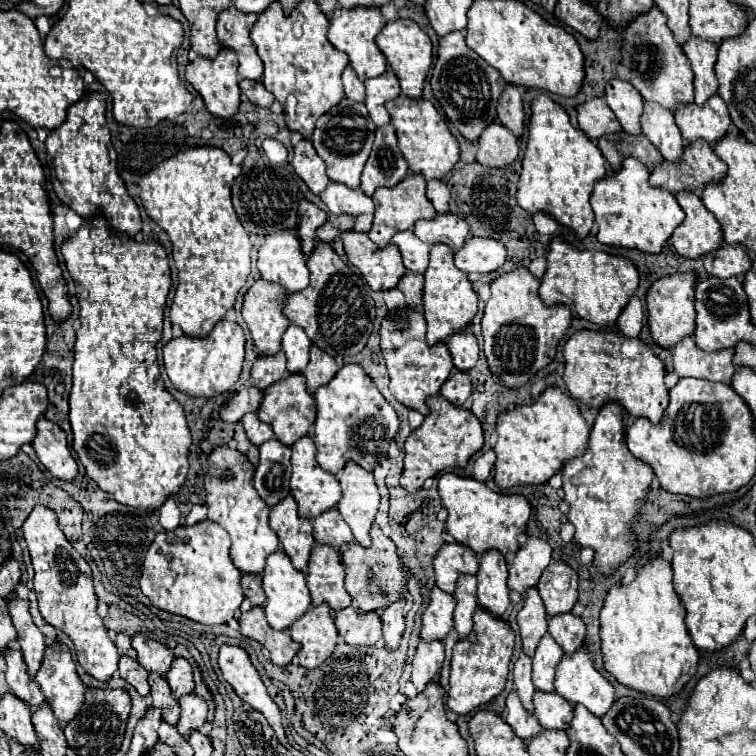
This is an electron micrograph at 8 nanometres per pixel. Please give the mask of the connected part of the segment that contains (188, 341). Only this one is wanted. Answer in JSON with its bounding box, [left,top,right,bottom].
[164,320,244,398]

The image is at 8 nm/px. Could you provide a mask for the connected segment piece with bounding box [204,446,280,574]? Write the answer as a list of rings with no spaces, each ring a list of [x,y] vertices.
[[[218,446],[210,458],[210,468],[204,478],[206,488],[206,506],[208,506],[208,520],[218,522],[226,528],[232,538],[230,558],[240,572],[248,574],[262,574],[266,566],[266,558],[280,548],[278,536],[268,526],[270,508],[262,502],[262,498],[254,490],[254,466],[248,462],[244,454],[230,446]]]

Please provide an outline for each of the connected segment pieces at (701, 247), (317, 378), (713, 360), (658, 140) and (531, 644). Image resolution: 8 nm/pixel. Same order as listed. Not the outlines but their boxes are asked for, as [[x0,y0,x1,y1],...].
[[672,194,722,258],[302,346,338,394],[672,336,734,384],[642,104,684,164],[518,588,548,656]]

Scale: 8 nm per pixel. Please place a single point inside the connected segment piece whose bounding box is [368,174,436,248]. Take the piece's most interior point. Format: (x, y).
(399, 208)

